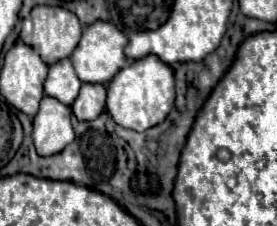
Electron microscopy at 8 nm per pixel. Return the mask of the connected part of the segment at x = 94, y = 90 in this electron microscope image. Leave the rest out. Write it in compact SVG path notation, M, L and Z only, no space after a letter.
M82 84L78 98L72 104L72 112L78 120L94 120L104 112L106 88L102 84Z

